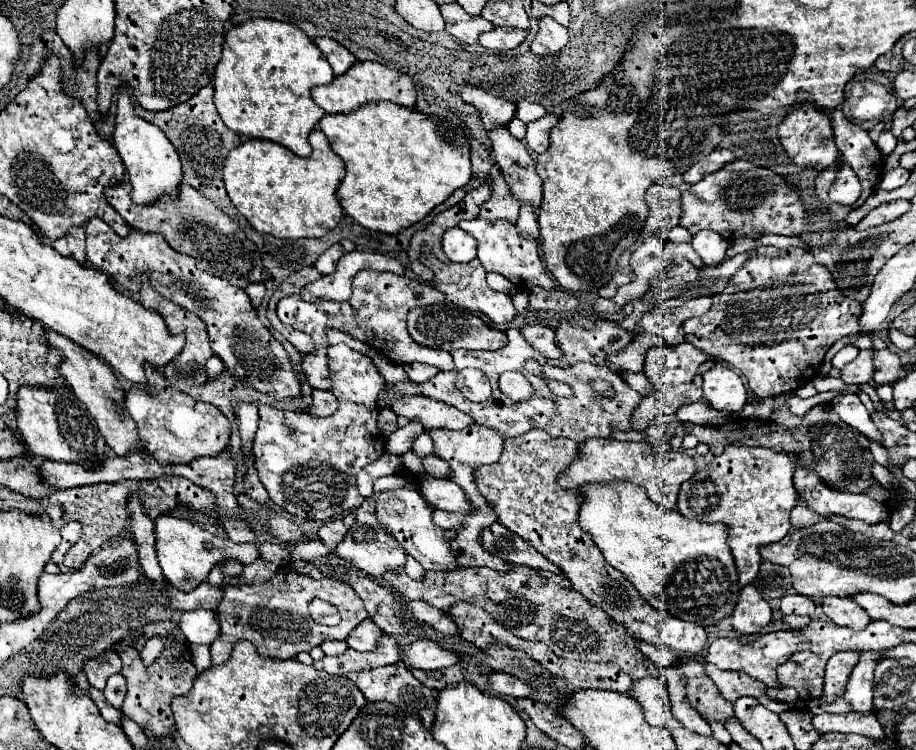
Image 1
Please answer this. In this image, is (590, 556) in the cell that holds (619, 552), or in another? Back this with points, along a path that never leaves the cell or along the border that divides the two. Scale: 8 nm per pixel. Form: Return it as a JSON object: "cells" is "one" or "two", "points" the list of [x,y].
{"cells":"two","points":[[584,530],[589,533],[595,545],[601,550],[605,561],[617,569],[617,571],[623,573],[628,579]]}

